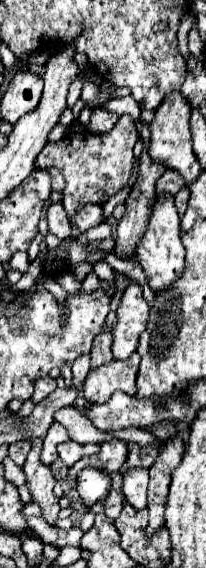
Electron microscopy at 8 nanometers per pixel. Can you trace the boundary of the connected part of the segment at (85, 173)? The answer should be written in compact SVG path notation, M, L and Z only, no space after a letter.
M120 116L114 130L106 134L70 132L60 142L48 142L44 146L44 150L36 158L36 166L58 168L64 174L66 188L62 206L68 218L76 216L76 212L84 208L84 204L104 204L126 186L126 182L132 176L132 162L134 162L132 148L136 140L138 140L138 130L134 120L130 116Z

